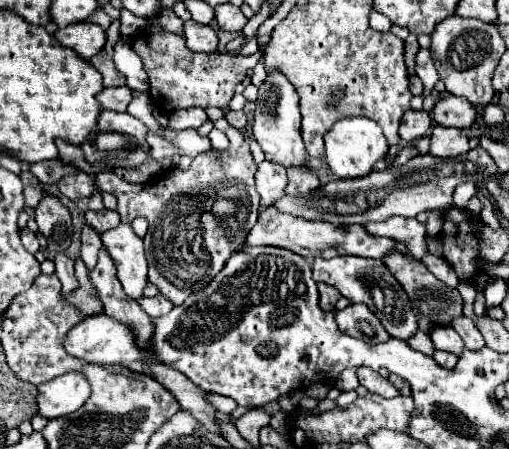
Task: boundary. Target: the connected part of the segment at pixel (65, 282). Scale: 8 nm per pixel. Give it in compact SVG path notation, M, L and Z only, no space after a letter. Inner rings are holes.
M58 254L54 258L54 264L56 264L56 274L58 274L60 282L62 282L62 292L64 294L72 292L78 286L76 278L74 278L74 262L66 254Z

